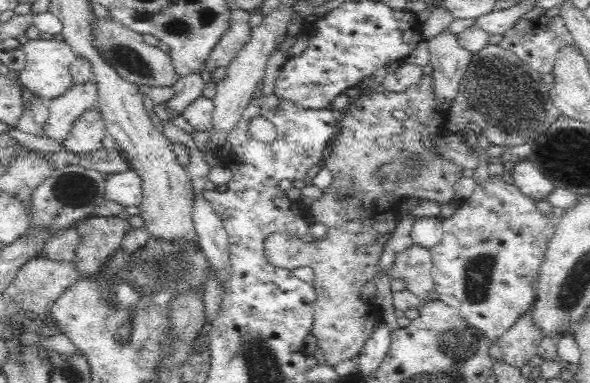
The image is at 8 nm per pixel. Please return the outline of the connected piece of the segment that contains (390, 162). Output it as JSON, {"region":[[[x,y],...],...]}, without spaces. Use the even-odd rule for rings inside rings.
{"region":[[[423,74],[419,84],[414,84],[411,88],[407,88],[405,92],[389,92],[385,90],[383,93],[372,92],[369,95],[358,95],[355,100],[349,102],[345,110],[339,114],[339,123],[341,124],[341,134],[337,140],[333,140],[333,148],[329,148],[331,154],[329,158],[325,158],[327,162],[326,167],[331,170],[333,175],[333,184],[330,184],[327,188],[324,188],[325,194],[313,202],[313,218],[315,222],[321,222],[327,226],[327,234],[322,239],[315,239],[310,243],[304,243],[300,238],[295,238],[287,234],[283,230],[280,233],[270,234],[264,240],[264,251],[265,259],[267,263],[278,269],[285,269],[292,271],[294,268],[299,267],[311,267],[314,272],[314,281],[312,284],[318,291],[318,299],[314,304],[314,323],[311,326],[311,332],[315,335],[318,340],[318,347],[321,348],[324,354],[324,360],[326,360],[327,365],[334,367],[339,362],[343,360],[349,360],[350,358],[357,357],[359,351],[362,350],[363,345],[371,338],[371,334],[375,330],[375,324],[381,322],[382,313],[377,310],[377,306],[371,306],[371,304],[365,304],[361,300],[361,288],[369,282],[369,280],[375,280],[379,278],[383,272],[381,272],[381,266],[379,266],[379,258],[381,258],[381,252],[385,250],[385,244],[389,240],[389,236],[393,235],[396,227],[396,219],[399,215],[399,208],[401,202],[404,202],[403,198],[405,196],[411,196],[423,200],[431,200],[431,202],[436,202],[441,205],[443,202],[450,202],[454,199],[455,182],[463,177],[463,167],[455,165],[453,161],[449,159],[443,159],[437,149],[431,149],[433,146],[433,141],[431,141],[431,134],[439,134],[439,132],[446,132],[446,117],[448,116],[448,111],[438,104],[437,93],[434,89],[433,77],[431,75]]]}

